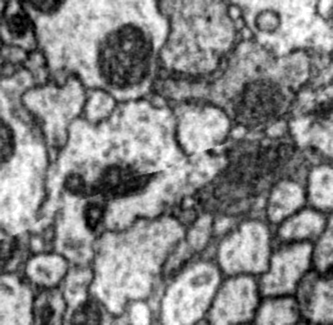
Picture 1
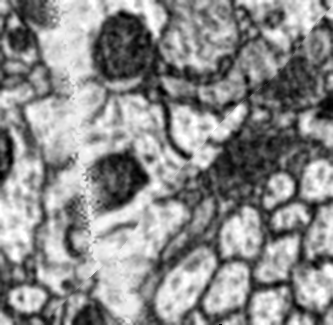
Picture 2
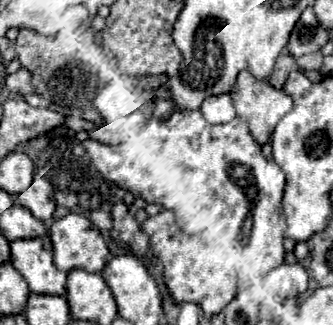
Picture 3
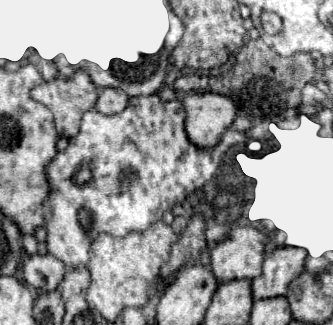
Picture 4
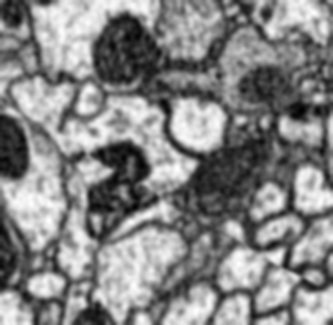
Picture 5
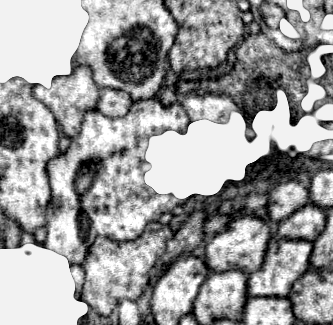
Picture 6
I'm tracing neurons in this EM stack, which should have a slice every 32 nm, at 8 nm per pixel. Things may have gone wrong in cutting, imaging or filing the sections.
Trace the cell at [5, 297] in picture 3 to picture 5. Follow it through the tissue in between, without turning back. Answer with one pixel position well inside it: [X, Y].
[314, 306]

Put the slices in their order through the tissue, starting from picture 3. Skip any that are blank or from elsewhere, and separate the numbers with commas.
3, 6, 4, 1, 2, 5

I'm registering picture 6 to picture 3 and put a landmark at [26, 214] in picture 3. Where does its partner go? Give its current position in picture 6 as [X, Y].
[299, 212]

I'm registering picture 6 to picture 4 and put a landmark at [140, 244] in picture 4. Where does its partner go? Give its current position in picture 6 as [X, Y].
[135, 245]

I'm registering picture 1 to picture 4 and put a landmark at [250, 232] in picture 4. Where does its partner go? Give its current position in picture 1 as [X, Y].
[259, 221]

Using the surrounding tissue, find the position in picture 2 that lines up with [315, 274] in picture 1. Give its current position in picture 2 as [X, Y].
[307, 261]

